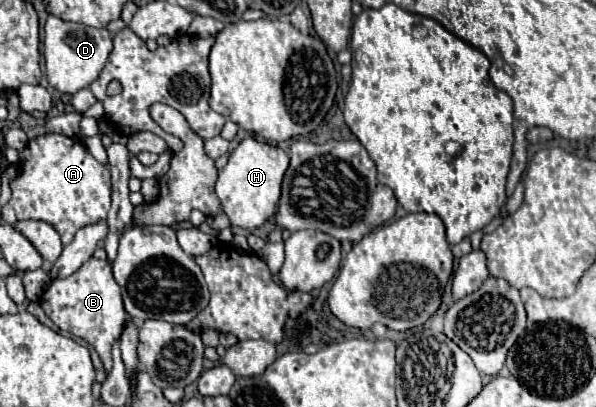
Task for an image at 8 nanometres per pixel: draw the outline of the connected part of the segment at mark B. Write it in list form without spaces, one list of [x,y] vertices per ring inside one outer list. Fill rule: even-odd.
[[[90,257],[72,277],[52,281],[50,287],[46,289],[46,293],[42,295],[40,305],[42,305],[44,313],[62,331],[68,331],[68,333],[84,339],[86,343],[90,343],[98,351],[106,371],[112,369],[110,347],[114,341],[120,339],[124,321],[128,319],[128,313],[124,313],[120,287],[116,285],[116,281],[112,277],[112,269],[110,269],[108,261]]]

